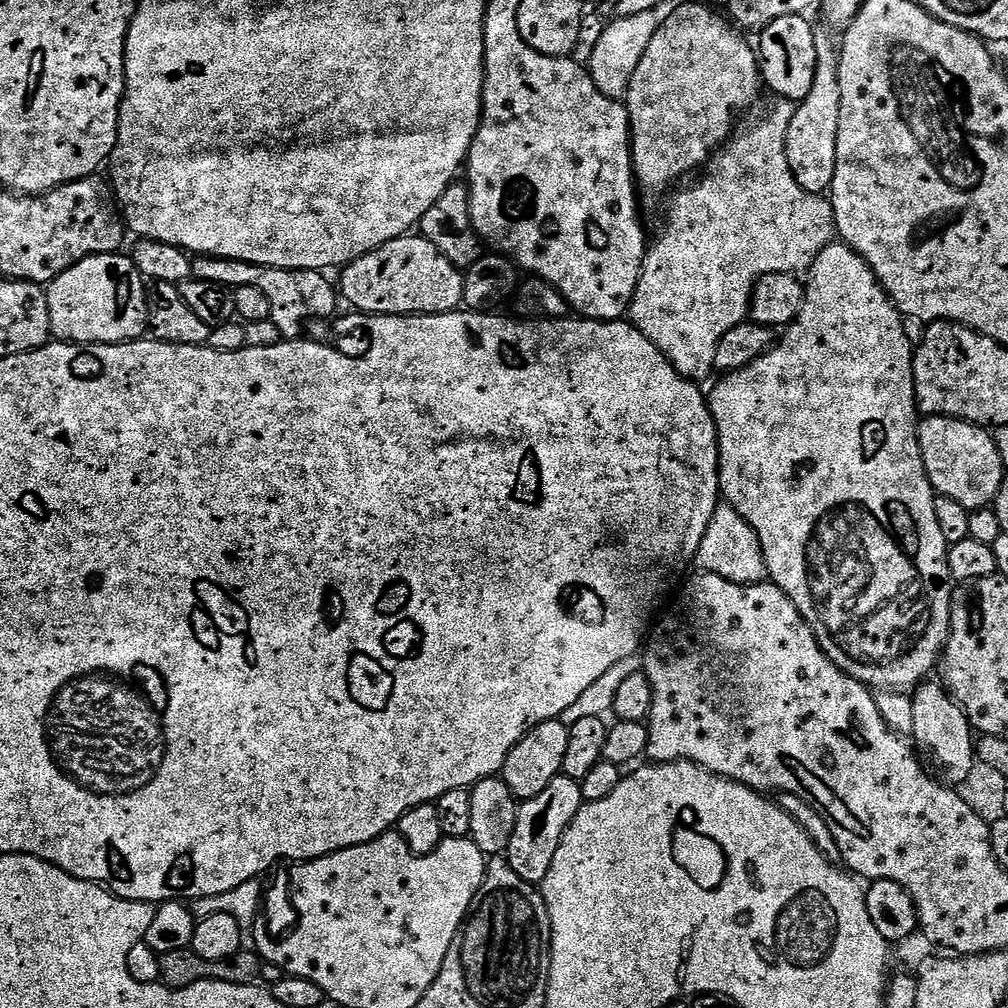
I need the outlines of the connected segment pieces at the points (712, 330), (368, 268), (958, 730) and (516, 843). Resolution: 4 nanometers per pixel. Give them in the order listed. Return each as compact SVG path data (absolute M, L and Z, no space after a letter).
M776 102L776 105L765 114L761 120L748 124L744 129L737 131L708 161L703 169L704 177L697 182L693 188L680 192L672 200L668 208L668 225L664 228L664 236L656 241L651 241L650 251L644 257L644 265L638 278L638 286L634 290L634 298L630 309L630 323L642 335L648 339L654 347L665 356L687 380L704 382L708 375L713 375L714 354L718 350L718 342L726 335L726 330L734 330L734 326L745 323L749 319L752 307L752 291L754 286L766 274L778 274L779 272L790 272L793 274L807 273L818 254L830 243L833 243L837 235L836 219L832 209L831 199L815 192L802 190L790 170L790 162L786 158L786 130L790 130L790 118L792 117L793 105L788 102Z
M405 234L397 240L383 244L374 252L368 252L354 263L347 265L339 273L338 288L344 296L357 308L360 314L375 314L377 316L433 316L443 312L455 312L464 303L464 272L446 258L424 236Z
M921 682L911 693L914 702L914 730L911 739L925 757L928 755L944 771L942 776L945 781L959 786L977 762L974 729L968 715L950 695L949 689L943 683L932 683Z
M563 774L554 778L538 798L530 798L519 805L516 814L514 834L508 843L506 859L508 865L528 884L543 884L546 874L550 874L550 862L554 862L554 854L558 850L558 842L564 840L564 832L572 825L580 809L585 807L581 781L572 780Z

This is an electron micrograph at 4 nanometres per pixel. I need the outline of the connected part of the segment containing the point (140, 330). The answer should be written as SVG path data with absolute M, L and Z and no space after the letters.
M107 252L91 256L58 274L46 288L52 336L69 344L122 344L126 340L139 340L148 332L146 310L146 281L134 266L131 255Z

